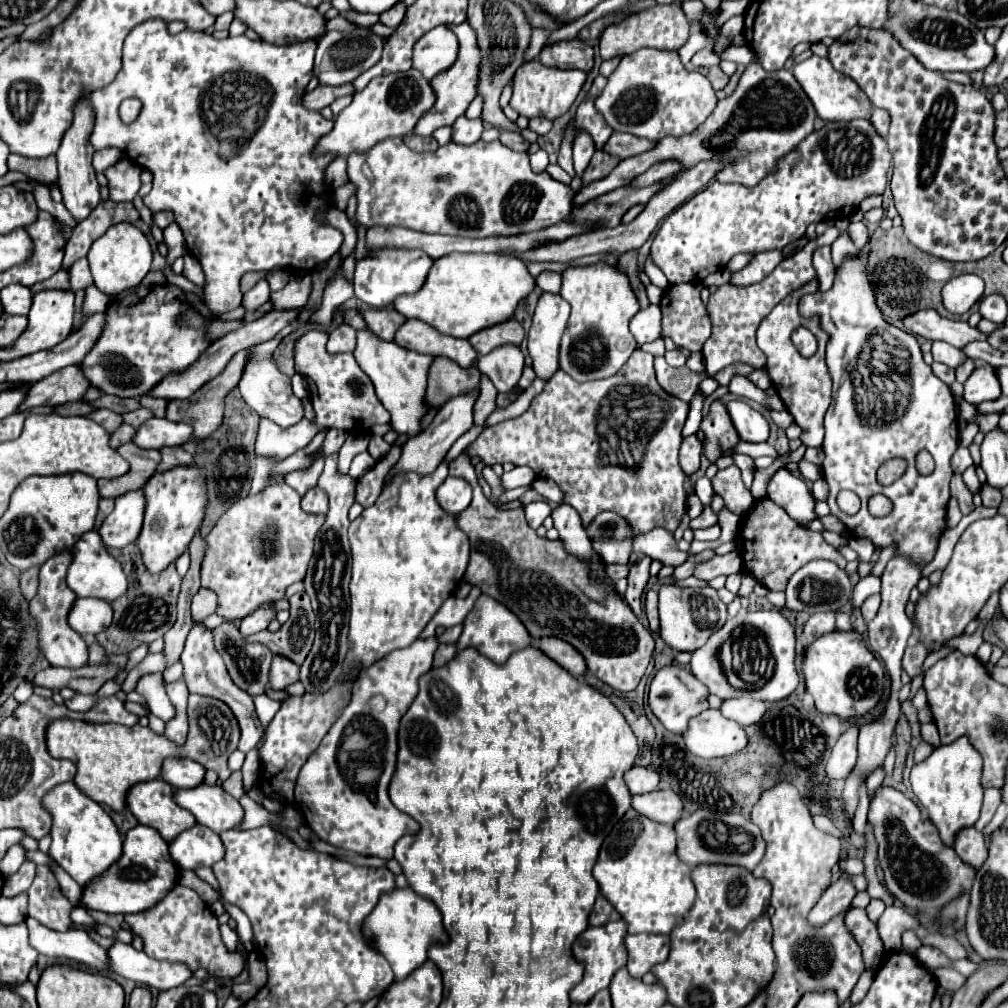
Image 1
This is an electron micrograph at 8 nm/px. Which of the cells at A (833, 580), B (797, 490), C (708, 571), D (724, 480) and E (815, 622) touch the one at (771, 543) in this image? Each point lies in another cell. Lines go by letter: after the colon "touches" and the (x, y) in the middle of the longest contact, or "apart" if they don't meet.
A: touches (808, 562)
B: touches (785, 511)
C: touches (742, 559)
D: touches (749, 507)
E: apart

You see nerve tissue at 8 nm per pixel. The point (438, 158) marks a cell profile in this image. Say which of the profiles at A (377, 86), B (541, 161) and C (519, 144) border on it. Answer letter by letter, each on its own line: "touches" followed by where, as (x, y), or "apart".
A: touches (375, 145)
B: touches (532, 168)
C: touches (510, 148)

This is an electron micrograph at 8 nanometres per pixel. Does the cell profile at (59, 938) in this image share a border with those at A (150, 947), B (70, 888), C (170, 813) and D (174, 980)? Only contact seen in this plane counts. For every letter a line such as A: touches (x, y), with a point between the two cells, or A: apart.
A: apart
B: apart
C: apart
D: touches (106, 960)

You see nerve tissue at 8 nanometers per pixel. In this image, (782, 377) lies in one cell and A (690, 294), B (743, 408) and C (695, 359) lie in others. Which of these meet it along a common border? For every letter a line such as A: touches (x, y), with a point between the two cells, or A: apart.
A: apart
B: apart
C: apart

